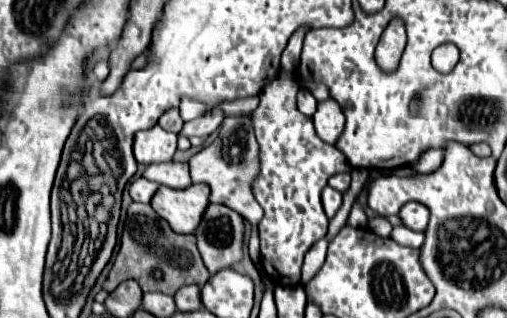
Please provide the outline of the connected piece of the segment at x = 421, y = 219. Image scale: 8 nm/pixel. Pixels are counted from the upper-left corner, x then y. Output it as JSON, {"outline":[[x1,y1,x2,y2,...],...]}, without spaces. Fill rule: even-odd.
{"outline":[[407,202,399,214,397,214,403,222,403,226,415,230,415,232,423,232,427,228,427,222,429,222,429,210,419,204,419,202]]}

